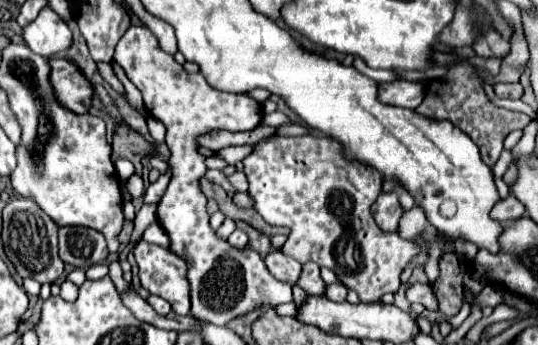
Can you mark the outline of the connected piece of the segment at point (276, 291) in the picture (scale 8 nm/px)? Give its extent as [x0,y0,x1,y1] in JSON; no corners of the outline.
[113,25,291,325]

